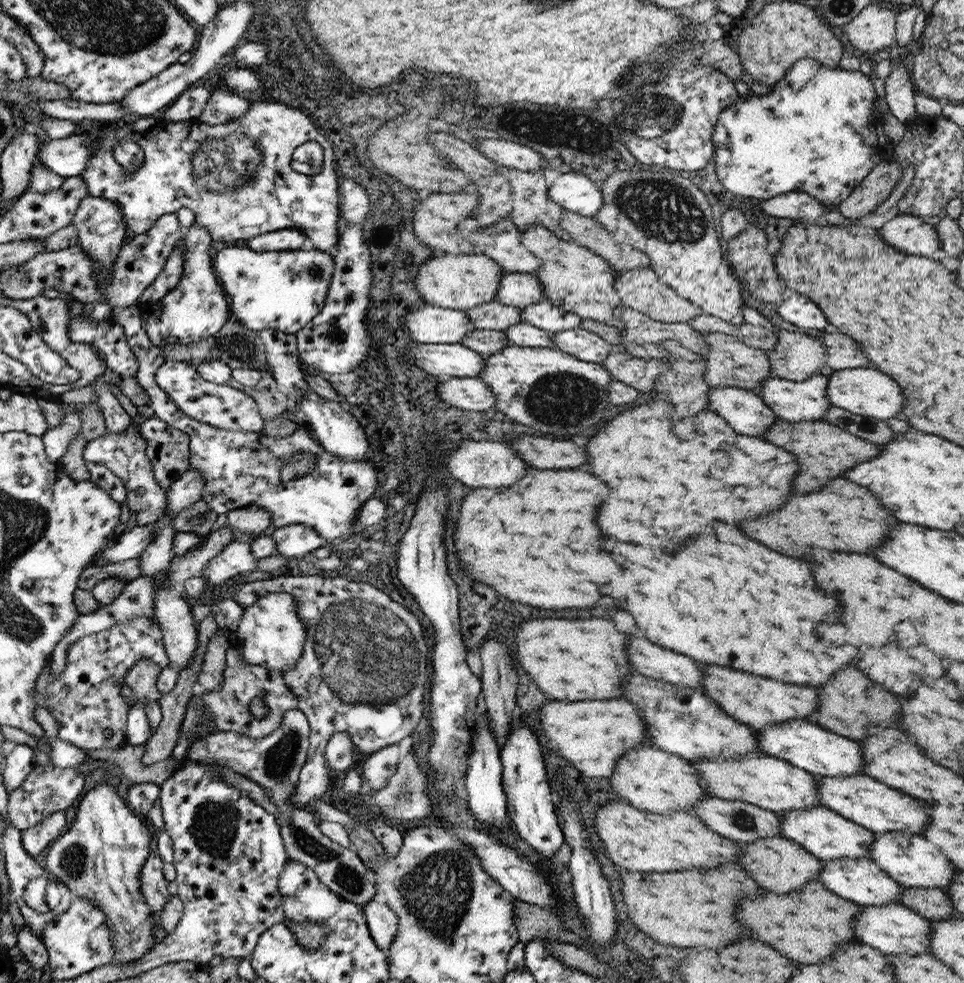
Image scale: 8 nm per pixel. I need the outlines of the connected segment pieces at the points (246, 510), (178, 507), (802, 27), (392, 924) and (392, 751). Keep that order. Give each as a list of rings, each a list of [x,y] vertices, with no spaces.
[[[254,505],[230,511],[227,523],[242,534],[243,539],[256,538],[272,529],[271,514],[265,508]]]
[[[188,469],[167,491],[167,516],[173,519],[184,508],[201,500],[203,476],[196,469]]]
[[[791,1],[773,2],[765,5],[746,29],[738,32],[732,46],[748,76],[771,86],[782,80],[789,68],[803,58],[816,60],[828,68],[839,67],[844,42],[830,30],[831,27],[814,14],[812,7]]]
[[[374,899],[363,906],[363,913],[375,942],[386,954],[398,932],[398,915],[388,905],[382,905]]]
[[[397,745],[372,753],[359,768],[366,789],[380,790],[387,783],[388,778],[396,772],[398,764],[400,764],[400,750]]]

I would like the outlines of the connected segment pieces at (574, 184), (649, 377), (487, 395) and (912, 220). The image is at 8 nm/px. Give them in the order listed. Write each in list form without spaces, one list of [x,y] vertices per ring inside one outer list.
[[[576,172],[560,173],[553,175],[552,180],[548,198],[560,204],[566,212],[594,217],[604,207],[601,188],[588,176]]]
[[[619,348],[601,364],[613,374],[613,380],[619,380],[640,392],[653,392],[659,376],[671,367],[662,359],[636,358]]]
[[[480,377],[443,378],[438,396],[444,402],[466,411],[482,412],[497,404],[493,390]]]
[[[899,214],[881,230],[882,240],[888,246],[904,250],[904,254],[928,257],[941,248],[936,225],[924,222],[923,218]]]

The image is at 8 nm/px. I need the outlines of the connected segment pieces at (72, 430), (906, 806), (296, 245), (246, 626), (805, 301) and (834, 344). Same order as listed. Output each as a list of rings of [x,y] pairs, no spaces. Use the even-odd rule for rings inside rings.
[[[63,403],[63,406],[62,422],[57,427],[48,429],[43,436],[46,453],[53,463],[60,462],[71,442],[81,434],[83,426],[79,410],[72,403]]]
[[[857,774],[856,776],[838,776],[838,777],[818,777],[819,784],[817,789],[819,790],[819,797],[822,806],[827,809],[833,810],[847,818],[849,821],[854,821],[854,824],[863,826],[866,830],[874,832],[876,834],[897,832],[898,834],[911,834],[911,835],[922,835],[926,822],[930,822],[930,814],[926,814],[926,808],[932,804],[923,801],[919,798],[914,798],[912,795],[906,794],[905,792],[896,790],[895,788],[889,787],[887,784],[876,780],[866,774]]]
[[[288,228],[265,233],[248,240],[246,248],[256,252],[284,252],[286,250],[300,249],[306,242],[306,236],[300,229]]]
[[[270,592],[243,610],[240,625],[232,632],[231,641],[241,648],[243,657],[251,665],[260,665],[269,671],[282,672],[299,661],[308,640],[308,630],[296,615],[294,598],[291,594]]]
[[[794,293],[777,308],[778,314],[790,324],[795,324],[800,330],[823,330],[828,326],[824,313],[809,298]]]
[[[825,332],[822,340],[826,348],[826,364],[833,370],[871,367],[864,350],[846,334]]]

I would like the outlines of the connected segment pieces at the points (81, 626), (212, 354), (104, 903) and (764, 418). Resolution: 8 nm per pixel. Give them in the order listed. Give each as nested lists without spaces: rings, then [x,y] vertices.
[[[138,577],[137,579],[130,581],[122,589],[120,596],[115,598],[110,604],[99,605],[98,609],[92,611],[92,613],[84,614],[84,616],[79,616],[77,618],[76,624],[68,631],[68,634],[64,635],[64,638],[58,642],[56,648],[51,654],[51,672],[55,674],[61,674],[63,672],[66,661],[67,652],[70,650],[74,641],[87,634],[94,634],[108,628],[112,628],[115,624],[119,622],[126,622],[127,620],[132,620],[137,616],[149,616],[149,618],[155,618],[155,588],[157,588],[158,577]]]
[[[231,317],[214,336],[194,344],[180,344],[163,348],[162,356],[165,358],[165,361],[170,359],[184,361],[192,363],[194,366],[205,360],[221,360],[233,369],[250,368],[261,371],[264,374],[272,374],[271,366],[267,361],[266,348],[259,333],[248,329],[234,317]]]
[[[94,782],[81,800],[76,810],[76,820],[64,836],[56,838],[50,851],[46,854],[45,870],[51,872],[57,879],[65,882],[71,893],[78,898],[88,899],[96,903],[107,916],[107,923],[113,932],[115,952],[114,966],[124,966],[128,962],[142,960],[146,953],[156,944],[153,940],[153,912],[143,898],[140,890],[140,875],[144,863],[150,858],[150,834],[146,826],[136,818],[126,802],[120,798],[118,792],[108,782]]]
[[[709,387],[709,410],[722,416],[736,432],[744,436],[763,437],[780,419],[765,405],[756,391]]]

